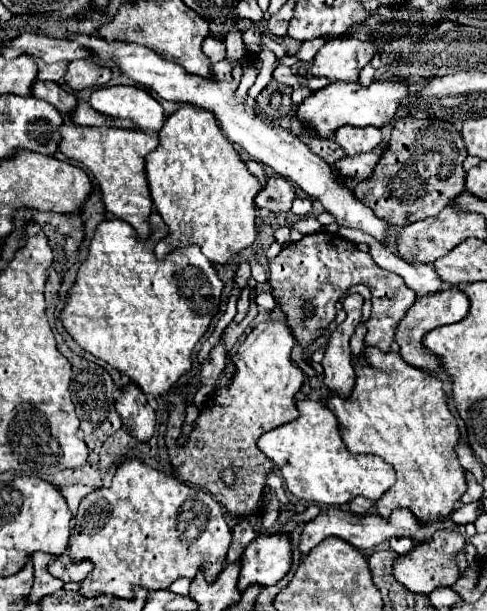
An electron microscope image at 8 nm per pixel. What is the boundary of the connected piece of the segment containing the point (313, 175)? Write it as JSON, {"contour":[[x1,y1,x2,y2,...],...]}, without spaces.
{"contour":[[72,35,70,39,84,43,88,49,92,49,94,57,102,65,106,65,110,61,116,63,122,75,142,83,144,87,158,93,162,99,176,101,176,103,188,103,188,105,212,111,214,117,220,121,222,131,230,139,230,143,244,149,254,161,260,161,260,163,272,167,276,175,290,179,294,185,304,189,312,199,318,199,326,207,326,211,330,211,336,217,336,223,340,227,362,229,362,231,374,235,380,243,386,243,388,223,384,223,382,219,376,219,376,215,372,215,372,211,368,211,368,207,364,207,364,203,360,203,350,193,350,189,346,189,334,177,332,169,318,155,314,155,300,141,298,135,292,135,290,131,274,125,272,121,262,117,256,109,246,107,246,101,234,95,238,89,236,79,232,79,232,81,200,79,200,75,192,75,192,73,184,71,184,67,180,67,178,63,160,59,160,55,156,55,152,49,142,47,142,45,134,45,134,43,108,43,106,39,96,39,96,37,88,37,88,35]]}

